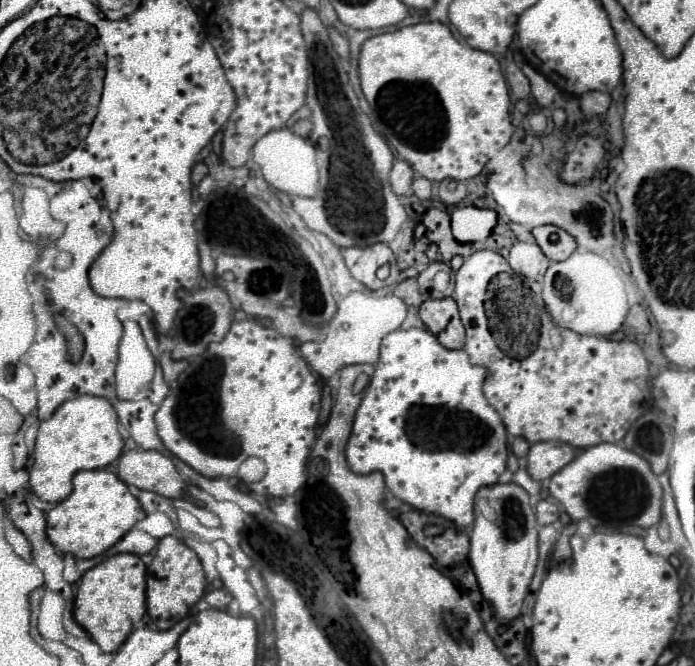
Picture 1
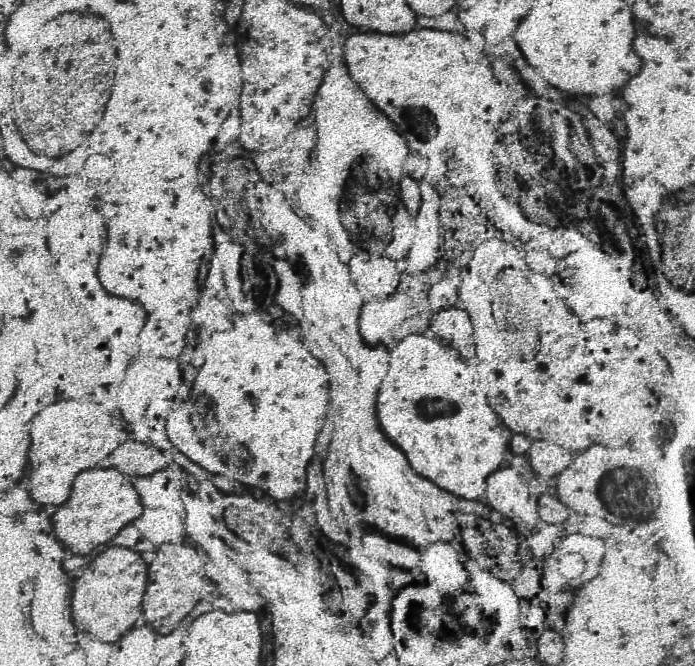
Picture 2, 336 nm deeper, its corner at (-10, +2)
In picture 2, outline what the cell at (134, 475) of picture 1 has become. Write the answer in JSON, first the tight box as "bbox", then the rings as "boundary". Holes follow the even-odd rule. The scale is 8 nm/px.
{"bbox":[112,441,166,477],"boundary":[[[136,441],[120,443],[112,453],[112,459],[114,459],[114,465],[128,477],[152,475],[154,471],[166,467],[166,461],[162,459],[162,455],[154,453],[144,443],[136,443]]]}

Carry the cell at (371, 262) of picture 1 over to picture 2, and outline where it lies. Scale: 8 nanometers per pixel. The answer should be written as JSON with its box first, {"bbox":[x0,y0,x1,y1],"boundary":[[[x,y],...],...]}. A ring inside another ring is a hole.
{"bbox":[350,255,400,299],"boundary":[[[354,255],[350,259],[350,273],[358,287],[364,287],[378,299],[390,297],[400,281],[400,273],[392,257]]]}

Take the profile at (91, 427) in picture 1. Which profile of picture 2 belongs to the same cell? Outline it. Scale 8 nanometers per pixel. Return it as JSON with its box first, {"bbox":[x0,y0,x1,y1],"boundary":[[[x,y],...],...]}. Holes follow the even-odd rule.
{"bbox":[30,401,120,507],"boundary":[[[56,401],[44,407],[32,425],[32,447],[30,447],[30,465],[32,465],[32,479],[30,479],[30,493],[32,499],[46,507],[50,503],[64,505],[74,491],[74,481],[84,471],[98,467],[98,463],[112,455],[118,447],[120,431],[114,427],[112,417],[106,409],[92,401]]]}

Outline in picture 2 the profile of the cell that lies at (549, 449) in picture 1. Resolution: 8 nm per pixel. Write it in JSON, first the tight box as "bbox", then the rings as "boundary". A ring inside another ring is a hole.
{"bbox":[530,441,570,479],"boundary":[[[534,441],[530,449],[532,469],[544,479],[556,477],[570,467],[570,451],[566,447],[558,447],[550,441]]]}

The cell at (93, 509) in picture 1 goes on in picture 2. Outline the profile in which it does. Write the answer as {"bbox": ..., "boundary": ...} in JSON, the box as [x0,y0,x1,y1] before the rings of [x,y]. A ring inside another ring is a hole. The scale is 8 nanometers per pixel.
{"bbox":[52,467,144,555],"boundary":[[[96,467],[78,477],[76,493],[72,493],[72,497],[58,509],[58,513],[52,519],[60,541],[72,547],[74,553],[88,555],[98,545],[104,545],[112,537],[116,537],[122,527],[130,525],[142,513],[144,505],[140,501],[140,495],[126,477],[116,467]]]}

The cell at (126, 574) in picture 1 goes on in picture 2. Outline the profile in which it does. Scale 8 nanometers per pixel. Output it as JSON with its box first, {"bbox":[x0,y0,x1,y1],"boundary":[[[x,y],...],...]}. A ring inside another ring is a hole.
{"bbox":[72,545,148,643],"boundary":[[[120,545],[108,547],[86,567],[82,577],[78,577],[76,581],[72,597],[74,625],[84,633],[92,633],[104,643],[118,641],[134,627],[136,619],[142,615],[146,585],[148,565],[144,563],[142,555]]]}

